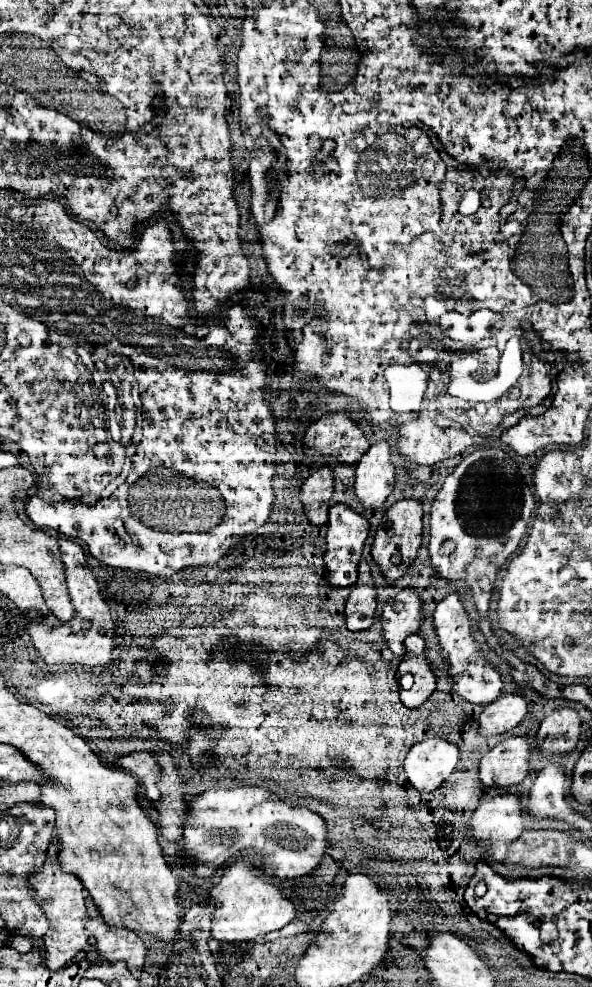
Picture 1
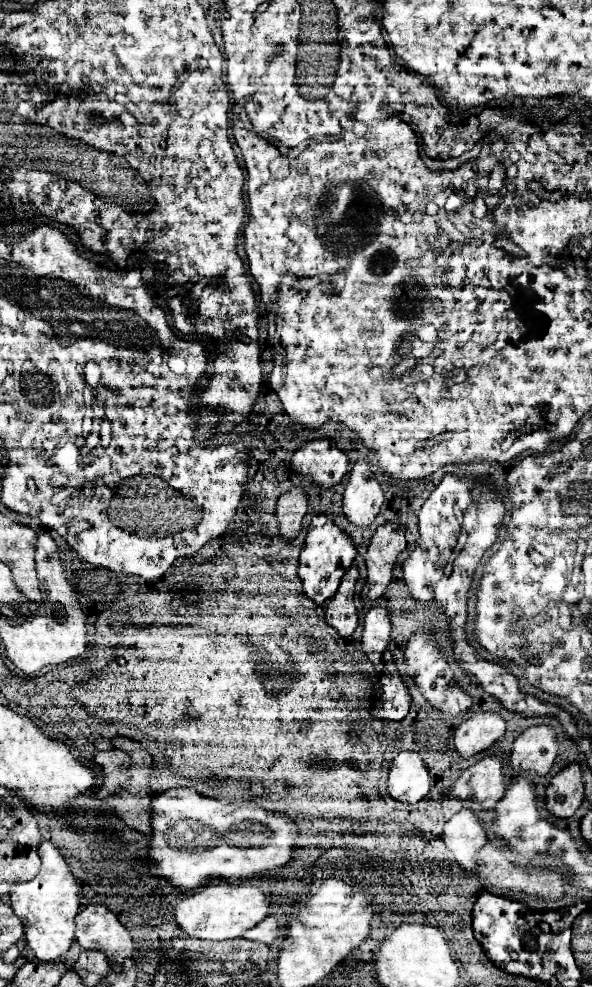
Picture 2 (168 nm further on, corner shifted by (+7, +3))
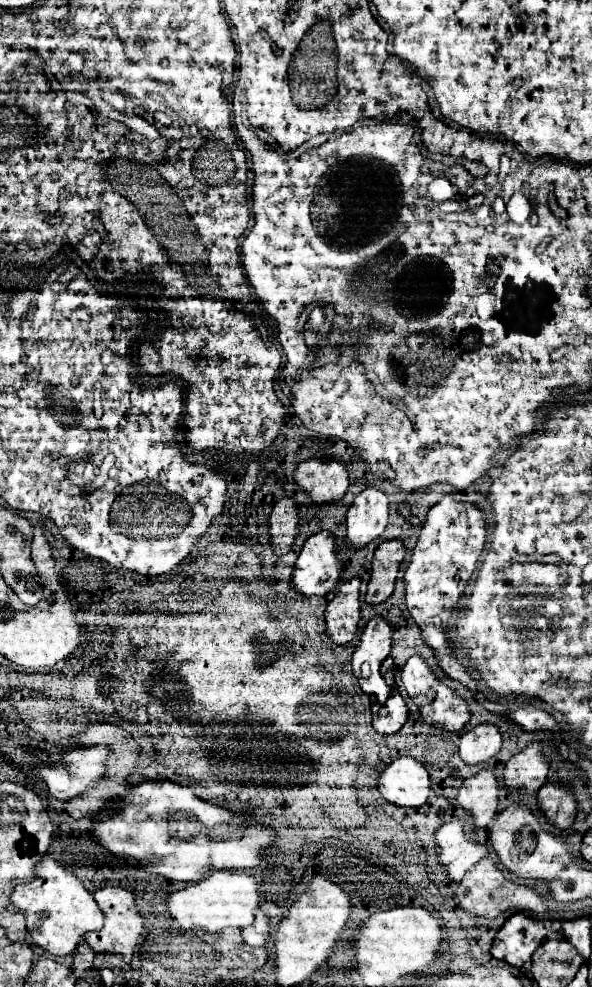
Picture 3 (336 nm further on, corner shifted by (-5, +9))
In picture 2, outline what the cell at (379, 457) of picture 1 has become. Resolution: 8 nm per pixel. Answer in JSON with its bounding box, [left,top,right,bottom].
[342,460,384,526]

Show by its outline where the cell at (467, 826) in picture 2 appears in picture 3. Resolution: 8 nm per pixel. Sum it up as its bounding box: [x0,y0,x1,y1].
[436,818,488,882]

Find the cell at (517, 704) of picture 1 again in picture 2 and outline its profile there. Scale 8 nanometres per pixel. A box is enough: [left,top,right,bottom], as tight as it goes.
[454,712,506,758]

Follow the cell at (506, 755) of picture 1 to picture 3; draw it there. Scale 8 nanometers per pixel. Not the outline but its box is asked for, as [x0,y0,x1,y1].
[456,768,500,828]

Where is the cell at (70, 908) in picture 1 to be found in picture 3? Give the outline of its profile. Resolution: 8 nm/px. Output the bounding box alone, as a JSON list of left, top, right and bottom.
[10,854,102,956]

